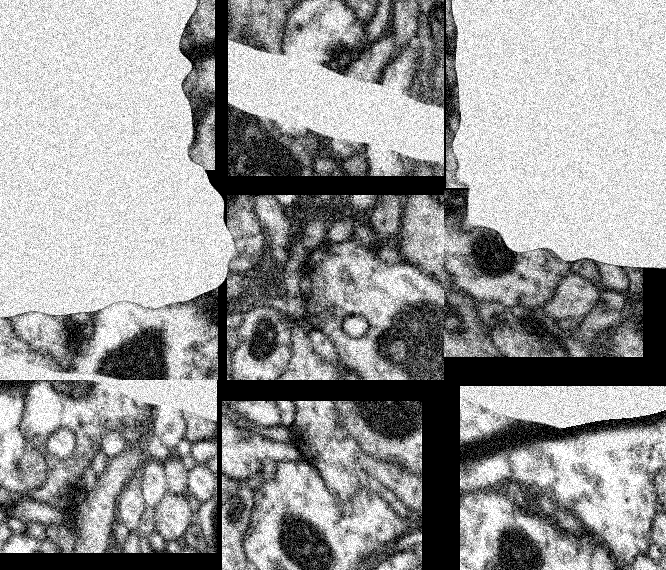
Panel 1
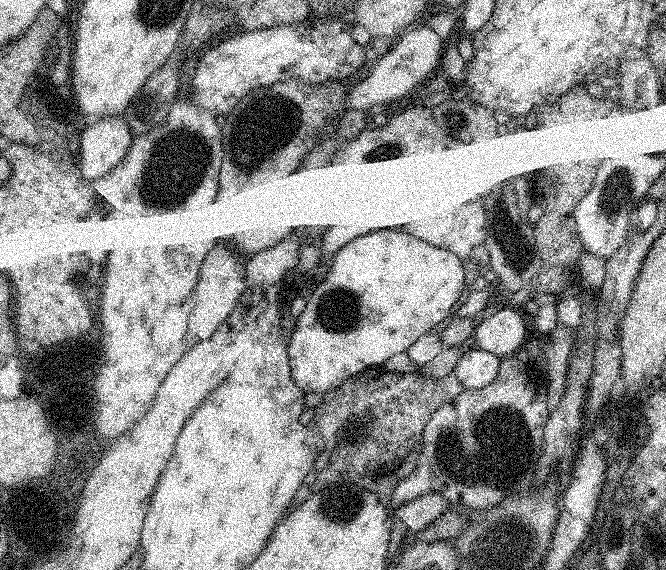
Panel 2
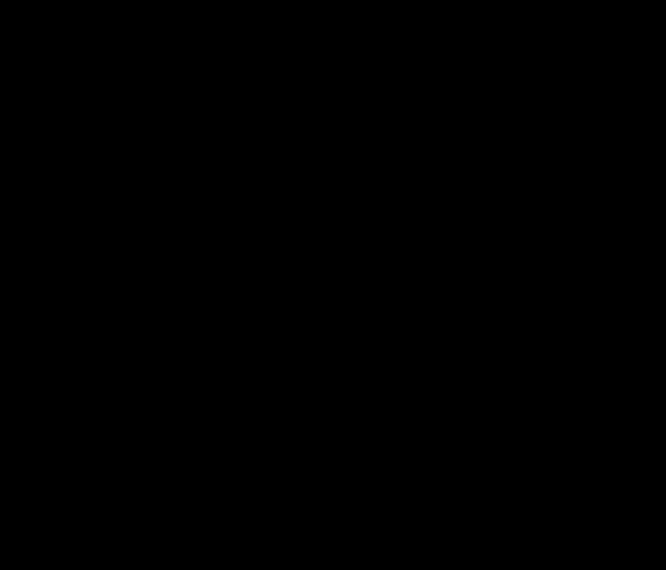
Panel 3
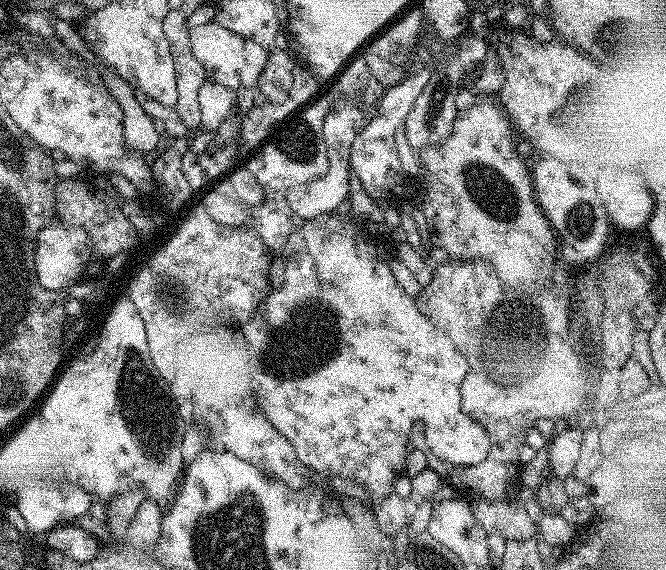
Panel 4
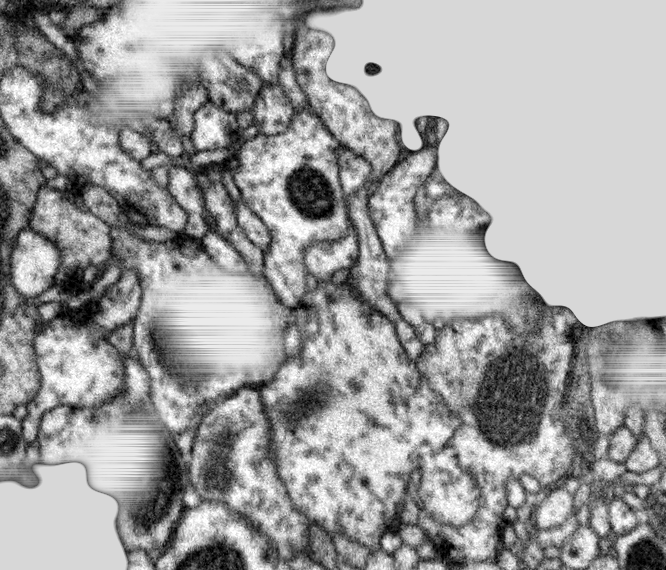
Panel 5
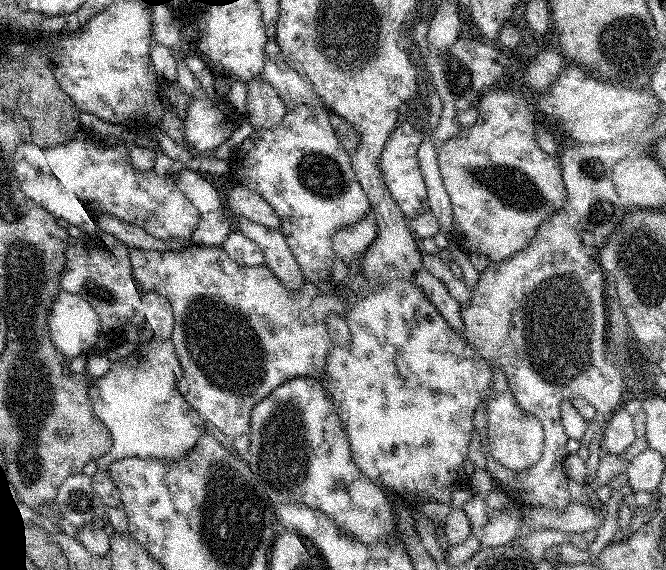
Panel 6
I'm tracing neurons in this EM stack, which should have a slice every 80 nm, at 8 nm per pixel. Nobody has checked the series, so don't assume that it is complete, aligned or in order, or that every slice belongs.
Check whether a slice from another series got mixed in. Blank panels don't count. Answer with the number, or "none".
2

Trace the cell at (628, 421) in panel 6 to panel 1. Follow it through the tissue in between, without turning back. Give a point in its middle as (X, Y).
(129, 506)

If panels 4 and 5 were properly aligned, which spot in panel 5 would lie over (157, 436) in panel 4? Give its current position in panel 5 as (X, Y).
(155, 481)

